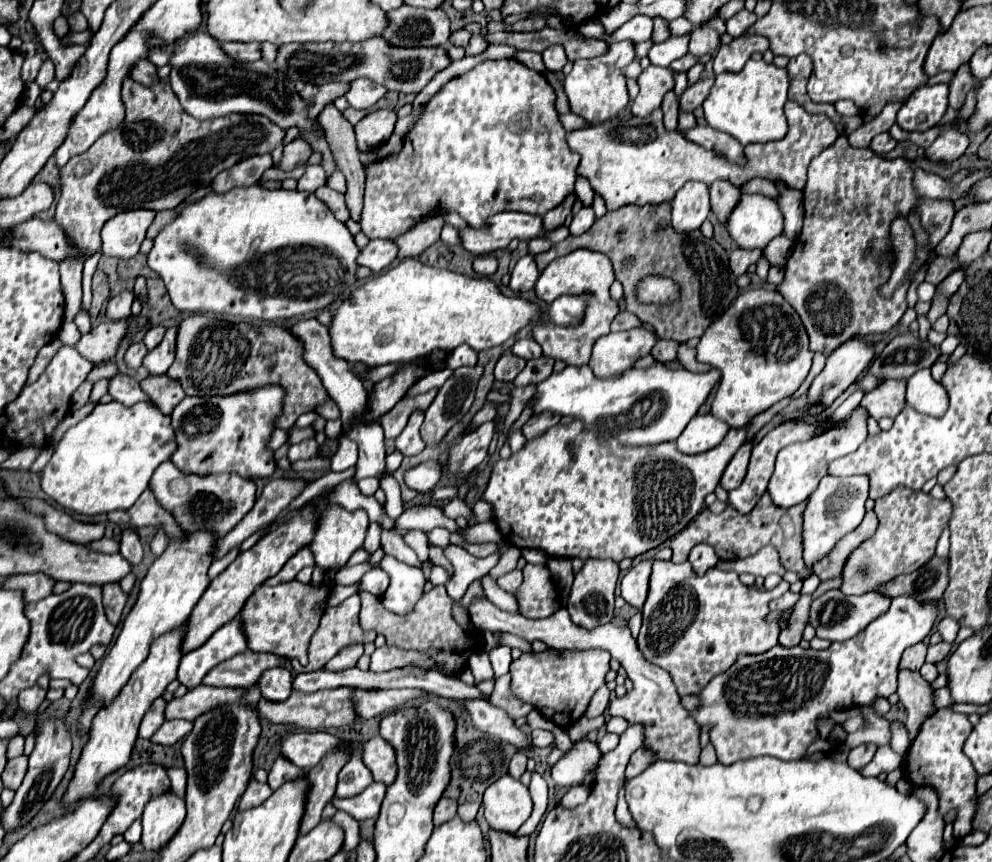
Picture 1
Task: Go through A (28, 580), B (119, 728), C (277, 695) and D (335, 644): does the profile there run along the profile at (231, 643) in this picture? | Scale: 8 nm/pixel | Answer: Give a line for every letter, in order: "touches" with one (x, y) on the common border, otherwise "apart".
A: apart
B: touches (178, 666)
C: apart
D: apart

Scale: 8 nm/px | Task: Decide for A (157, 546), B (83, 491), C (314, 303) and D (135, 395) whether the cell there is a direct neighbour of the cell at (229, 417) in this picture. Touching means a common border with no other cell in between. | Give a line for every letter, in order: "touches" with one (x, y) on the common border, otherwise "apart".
A: apart
B: touches (175, 437)
C: apart
D: apart

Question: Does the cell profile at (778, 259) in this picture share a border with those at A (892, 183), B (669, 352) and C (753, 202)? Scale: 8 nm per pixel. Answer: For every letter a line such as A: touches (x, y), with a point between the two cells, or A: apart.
A: touches (790, 254)
B: apart
C: touches (771, 239)

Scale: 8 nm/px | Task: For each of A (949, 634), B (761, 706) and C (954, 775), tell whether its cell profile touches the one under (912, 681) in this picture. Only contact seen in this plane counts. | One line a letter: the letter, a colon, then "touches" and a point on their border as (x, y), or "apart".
A: apart
B: touches (897, 680)
C: touches (923, 723)

